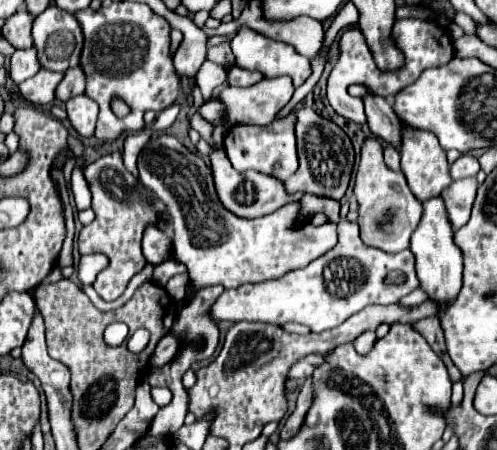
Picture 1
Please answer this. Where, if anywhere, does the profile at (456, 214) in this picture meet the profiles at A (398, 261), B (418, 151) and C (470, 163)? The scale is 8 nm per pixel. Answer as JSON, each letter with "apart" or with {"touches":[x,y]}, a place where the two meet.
{"A":"apart","B":{"touches":[445,188]},"C":{"touches":[463,178]}}

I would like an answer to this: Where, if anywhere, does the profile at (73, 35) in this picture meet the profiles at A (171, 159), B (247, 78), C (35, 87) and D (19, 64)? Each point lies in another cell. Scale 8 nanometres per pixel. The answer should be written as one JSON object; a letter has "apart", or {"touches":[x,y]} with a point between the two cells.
{"A":"apart","B":"apart","C":{"touches":[52,70]},"D":{"touches":[38,56]}}

